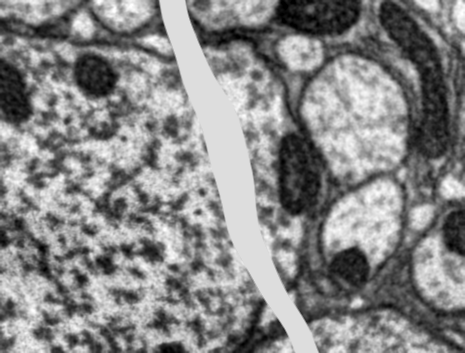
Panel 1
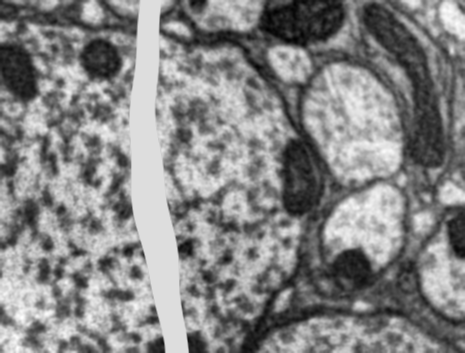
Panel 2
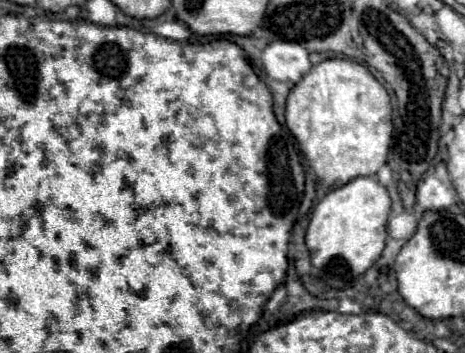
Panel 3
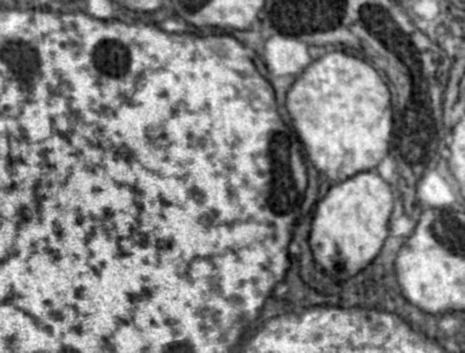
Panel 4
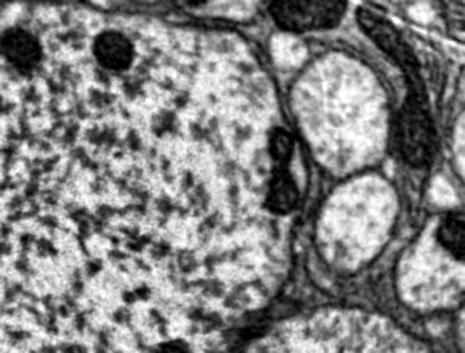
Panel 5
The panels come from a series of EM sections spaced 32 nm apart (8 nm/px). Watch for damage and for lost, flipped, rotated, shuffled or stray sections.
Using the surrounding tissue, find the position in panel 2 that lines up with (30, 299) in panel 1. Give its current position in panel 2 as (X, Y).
(21, 306)

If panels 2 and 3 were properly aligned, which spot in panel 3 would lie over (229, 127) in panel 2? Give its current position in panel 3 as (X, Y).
(211, 128)

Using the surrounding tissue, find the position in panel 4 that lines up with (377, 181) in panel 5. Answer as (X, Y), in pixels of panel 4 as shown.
(374, 179)

